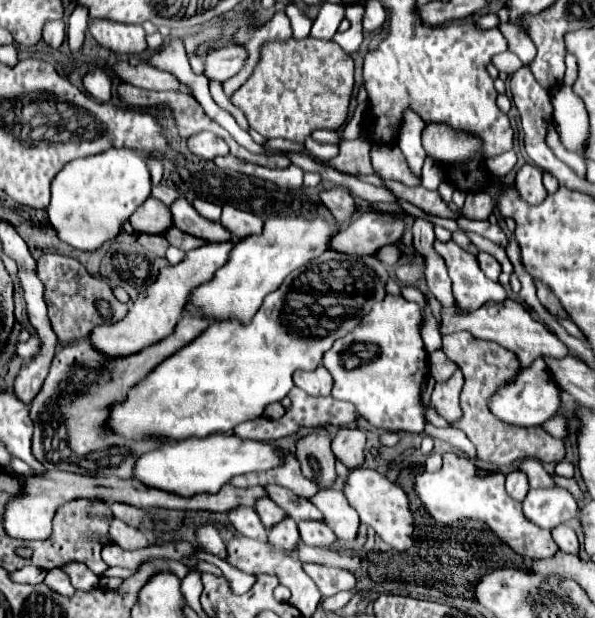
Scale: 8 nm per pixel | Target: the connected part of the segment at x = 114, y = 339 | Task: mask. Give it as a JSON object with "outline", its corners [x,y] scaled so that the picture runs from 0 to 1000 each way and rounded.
{"outline":[[[353,392],[339,401],[319,405],[303,427],[272,434],[262,456],[232,476],[229,489],[218,495],[215,508],[202,521],[185,528],[161,528],[151,537],[148,550],[155,563],[178,579],[212,579],[286,544],[286,537],[292,537],[292,528],[299,524],[309,505],[309,492],[316,485],[319,466],[353,453],[353,447],[360,447],[360,440],[380,424],[387,401],[390,401],[390,392],[380,392],[380,395]]]}

